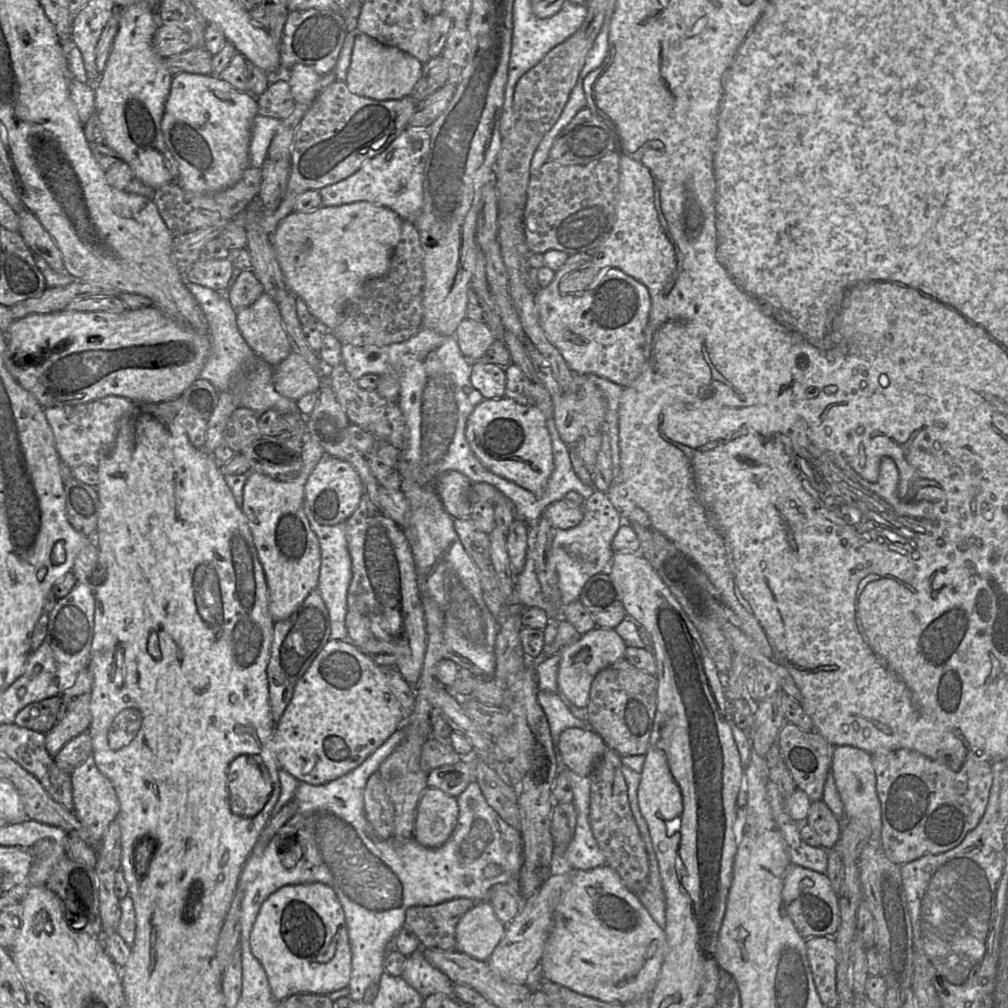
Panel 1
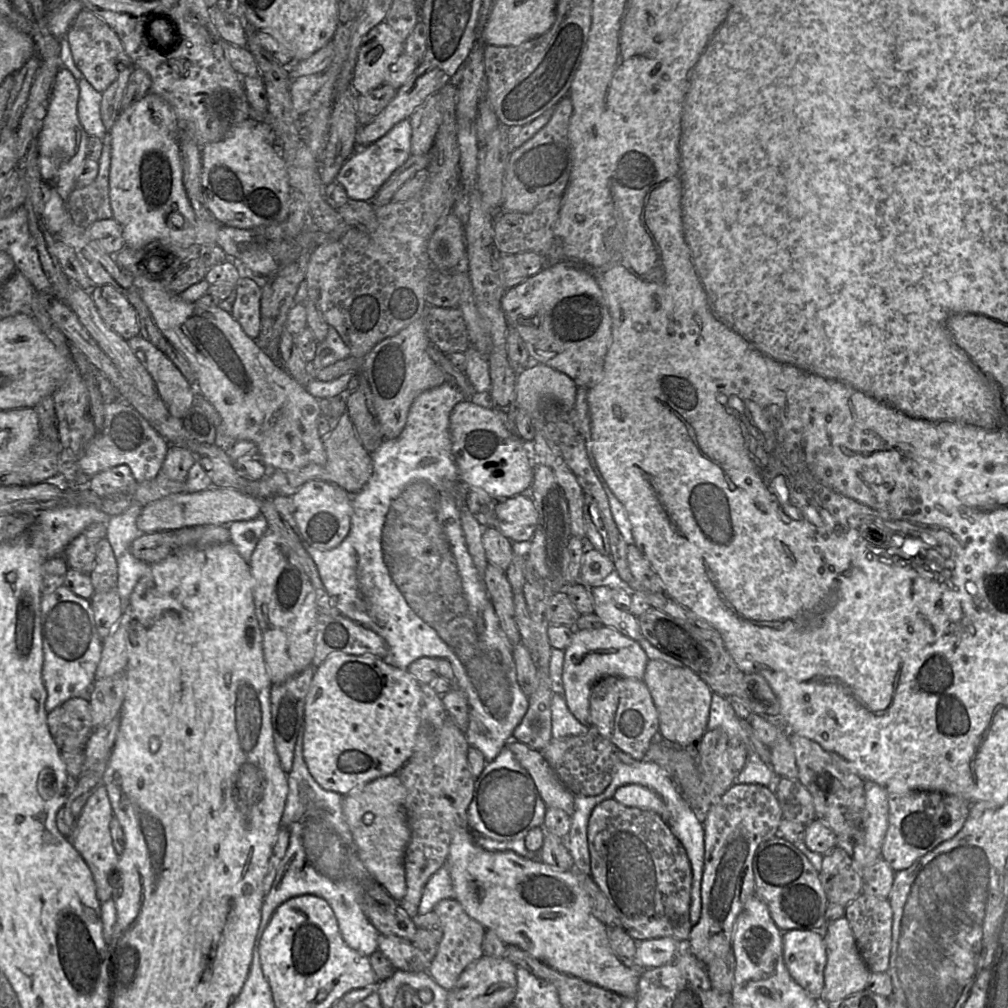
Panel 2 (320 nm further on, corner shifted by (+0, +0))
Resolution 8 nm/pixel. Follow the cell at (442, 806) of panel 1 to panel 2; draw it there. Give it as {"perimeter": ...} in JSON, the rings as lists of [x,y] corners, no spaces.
{"perimeter":[[[455,828],[446,859],[454,899],[486,930],[493,930],[506,945],[516,946],[560,973],[615,992],[636,997],[641,974],[626,967],[610,948],[607,926],[592,913],[590,900],[570,870],[556,869],[542,861],[512,851],[488,851],[478,846],[468,828]]]}

